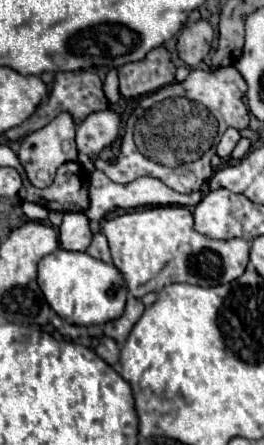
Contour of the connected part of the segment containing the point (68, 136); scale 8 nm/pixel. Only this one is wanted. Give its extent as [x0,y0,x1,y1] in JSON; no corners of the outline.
[19,114,77,188]

